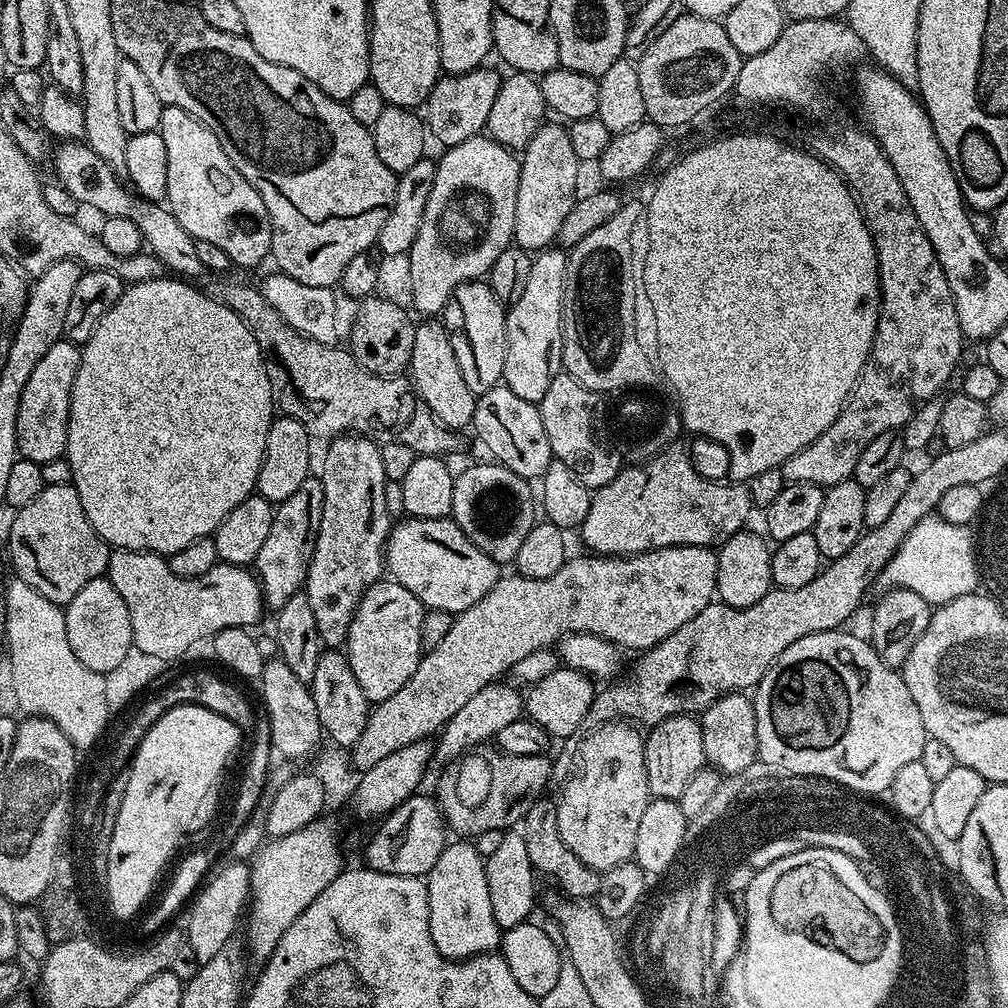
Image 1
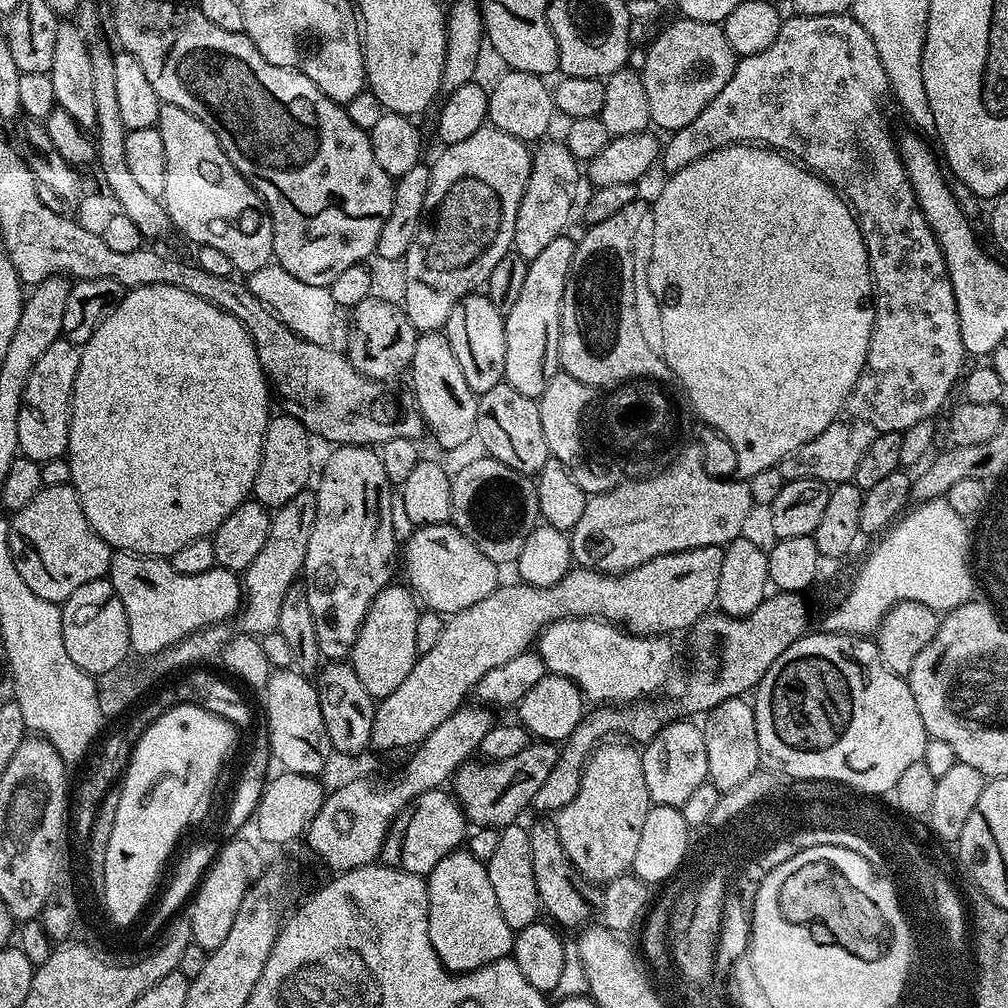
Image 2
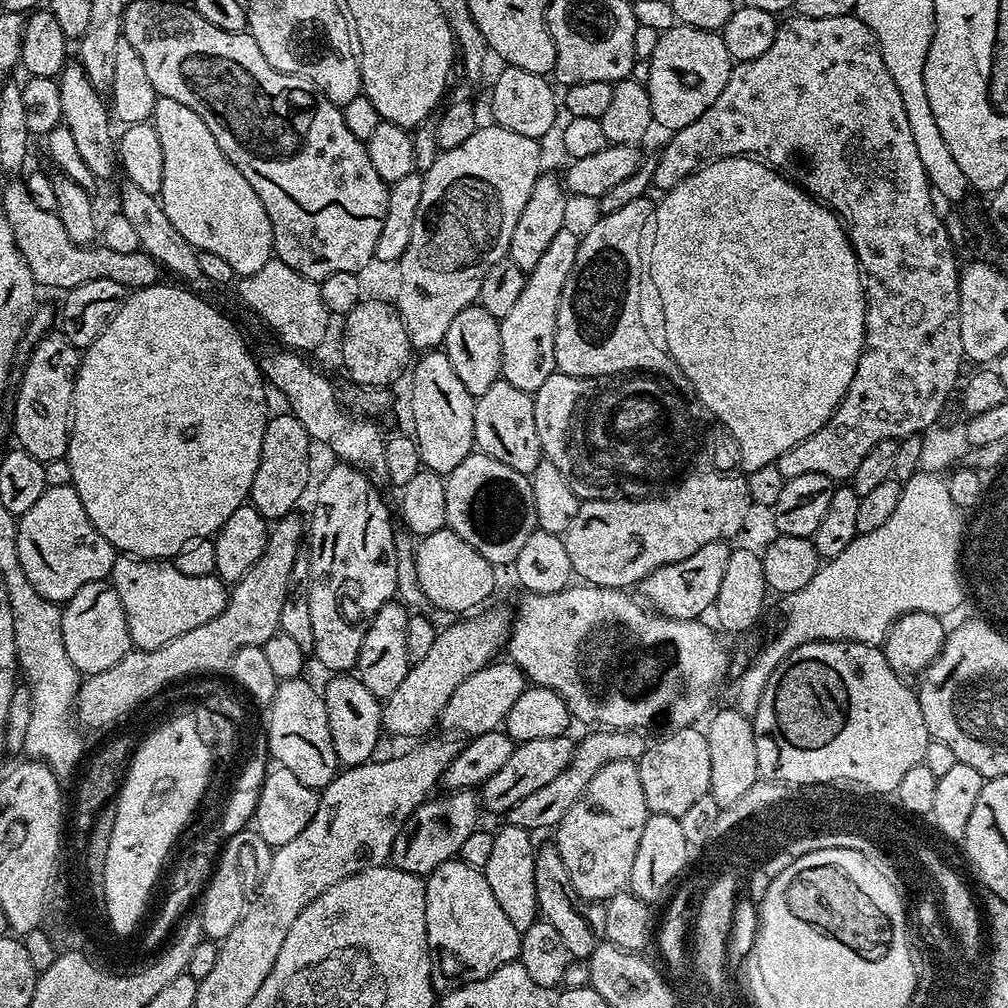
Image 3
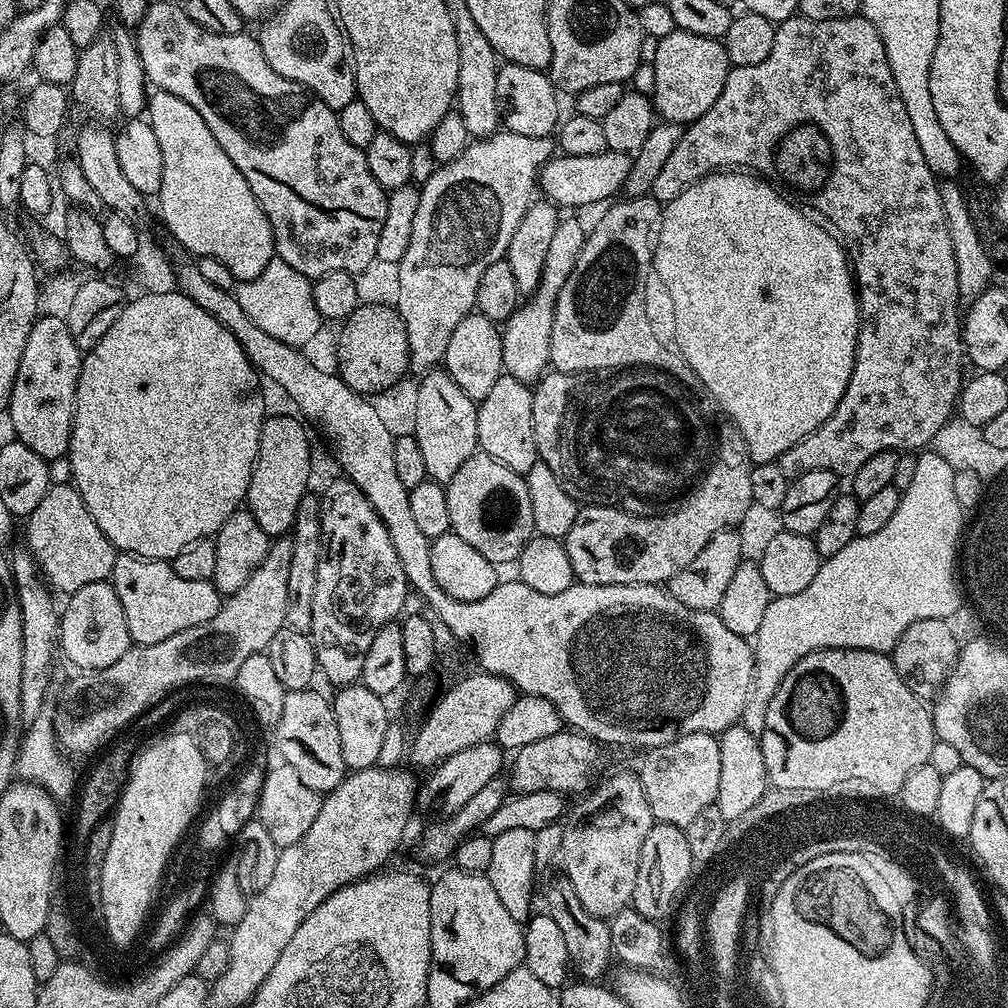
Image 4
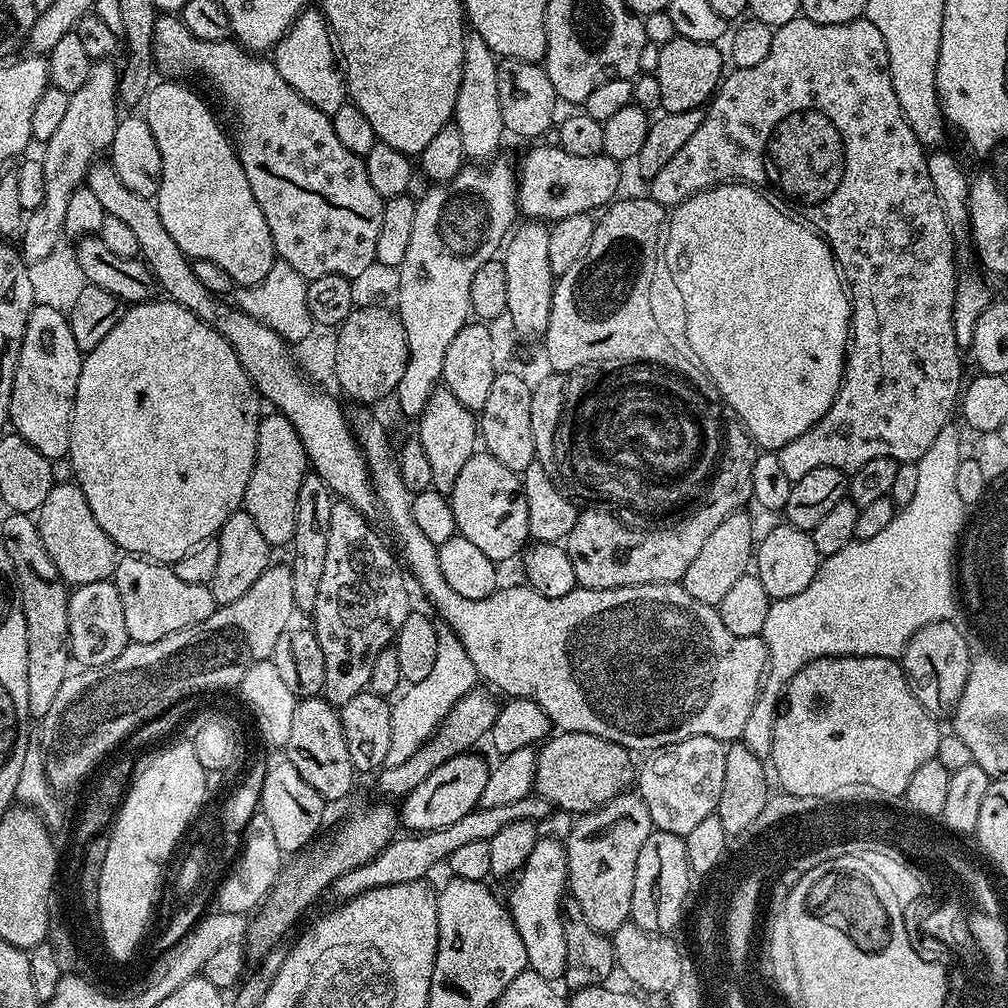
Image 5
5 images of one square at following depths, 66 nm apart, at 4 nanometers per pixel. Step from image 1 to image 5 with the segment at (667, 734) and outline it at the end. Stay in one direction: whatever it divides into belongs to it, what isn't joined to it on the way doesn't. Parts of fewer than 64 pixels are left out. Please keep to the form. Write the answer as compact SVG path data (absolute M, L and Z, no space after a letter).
M691 736L682 742L662 746L643 757L644 765L638 768L638 794L650 810L653 829L686 837L702 818L713 815L719 809L722 782L726 782L726 748L721 741L705 736Z

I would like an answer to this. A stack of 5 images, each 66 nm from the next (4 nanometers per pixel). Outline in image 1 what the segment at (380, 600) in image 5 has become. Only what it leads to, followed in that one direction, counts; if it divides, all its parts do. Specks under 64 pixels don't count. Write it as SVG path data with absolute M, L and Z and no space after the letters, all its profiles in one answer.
M345 434L331 441L324 456L324 509L316 535L314 554L308 563L306 591L314 606L314 622L318 626L321 645L336 650L347 641L348 627L365 590L381 579L385 571L384 545L388 542L390 519L386 510L384 471L380 449L375 439L359 434Z

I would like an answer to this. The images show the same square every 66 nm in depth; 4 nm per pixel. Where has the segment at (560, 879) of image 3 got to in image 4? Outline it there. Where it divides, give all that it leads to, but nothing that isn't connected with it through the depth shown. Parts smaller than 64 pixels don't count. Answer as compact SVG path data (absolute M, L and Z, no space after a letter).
M560 874L558 878L544 892L544 904L546 914L554 918L558 925L558 931L566 941L566 954L571 971L576 972L581 981L596 982L601 979L600 975L613 961L612 943L610 942L610 926L608 920L603 916L590 914L582 902L578 902L578 894L574 894L574 886L570 886L567 876Z

